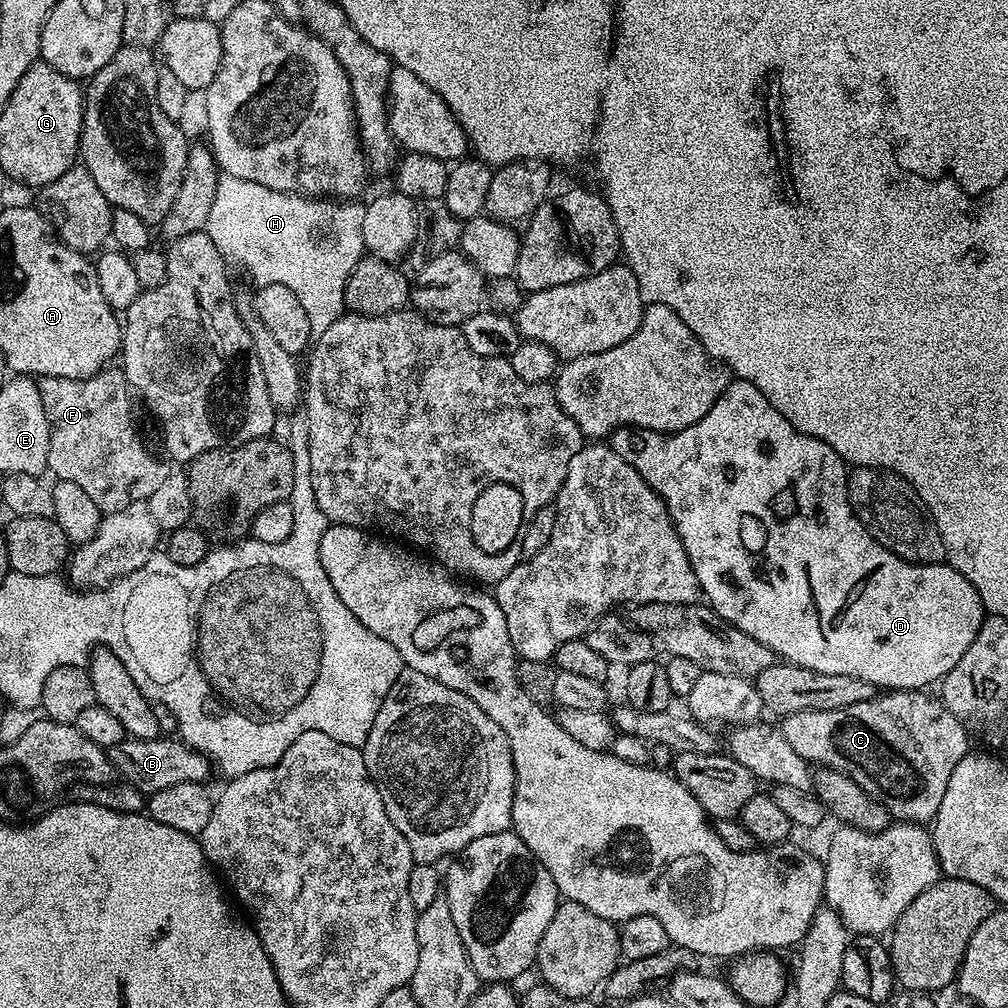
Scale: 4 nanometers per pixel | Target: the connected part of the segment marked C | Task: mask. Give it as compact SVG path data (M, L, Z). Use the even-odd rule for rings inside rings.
M888 690L866 702L854 702L854 706L846 706L842 710L802 710L798 714L790 714L779 721L778 727L786 738L786 742L790 742L790 747L803 760L808 761L809 765L833 768L846 774L854 782L858 782L858 786L862 786L862 790L866 790L866 794L870 794L870 798L874 798L882 806L886 806L893 821L924 826L938 814L938 806L942 806L942 798L946 795L946 785L950 782L950 774L954 774L954 766L958 766L958 762L962 762L962 758L970 751L968 729L962 726L962 722L958 718L954 718L954 714L950 714L948 707L935 695L932 697L927 696L928 694L924 690Z

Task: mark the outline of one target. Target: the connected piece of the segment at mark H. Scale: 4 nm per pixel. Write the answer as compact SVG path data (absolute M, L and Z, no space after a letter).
M227 174L217 175L216 189L214 190L213 205L210 206L210 213L207 219L205 232L214 246L218 246L218 254L224 256L229 265L244 268L244 272L253 280L256 288L262 286L286 286L286 290L294 290L298 297L298 302L302 302L306 314L311 316L313 321L319 322L324 328L334 326L338 318L345 315L344 291L348 285L350 274L354 270L356 263L360 261L361 256L365 255L364 239L362 238L362 218L364 217L364 204L360 202L337 202L332 198L313 198L310 196L299 196L293 192L283 192L282 190L270 190L270 186L258 186L258 182L246 182L246 178L234 178Z

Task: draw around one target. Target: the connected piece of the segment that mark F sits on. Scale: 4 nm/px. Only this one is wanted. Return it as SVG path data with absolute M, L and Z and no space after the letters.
M109 366L85 380L41 376L38 383L42 406L46 406L46 418L50 422L48 466L51 475L54 474L56 480L74 482L82 490L86 490L87 496L102 514L126 510L126 506L134 502L148 501L154 490L165 482L170 468L144 445L144 440L136 429L136 420L132 417L133 393L123 371L119 367Z

